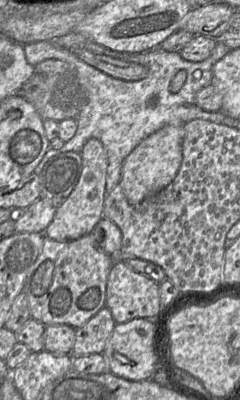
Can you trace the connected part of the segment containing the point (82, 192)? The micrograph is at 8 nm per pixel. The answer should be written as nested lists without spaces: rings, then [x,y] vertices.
[[[90,138],[81,151],[82,170],[78,182],[56,209],[52,222],[44,231],[46,238],[55,241],[73,241],[91,233],[103,218],[104,202],[106,199],[107,153],[100,140]]]

